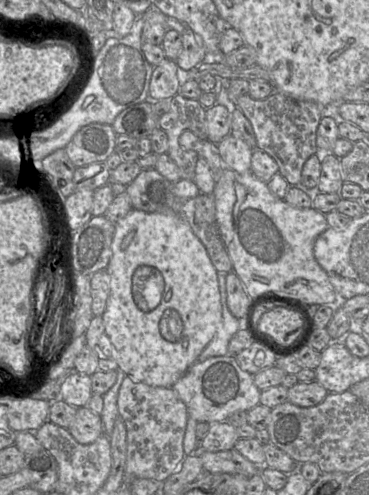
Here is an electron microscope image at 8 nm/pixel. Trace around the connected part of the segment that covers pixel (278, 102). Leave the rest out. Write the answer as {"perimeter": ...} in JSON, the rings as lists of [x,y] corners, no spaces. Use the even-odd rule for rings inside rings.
{"perimeter":[[[278,91],[263,100],[255,100],[246,94],[239,97],[234,105],[251,123],[256,149],[266,152],[274,159],[278,165],[278,173],[290,186],[301,186],[303,165],[319,152],[316,132],[323,117],[323,108],[315,102],[297,100]]]}

